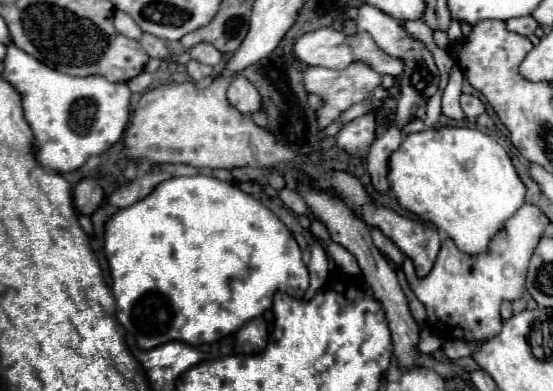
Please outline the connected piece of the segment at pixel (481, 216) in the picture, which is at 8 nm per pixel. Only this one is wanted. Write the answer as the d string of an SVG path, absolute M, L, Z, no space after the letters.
M472 127L410 133L390 157L390 183L404 209L444 229L456 247L468 255L488 253L492 237L524 205L526 197L526 185L504 147Z

